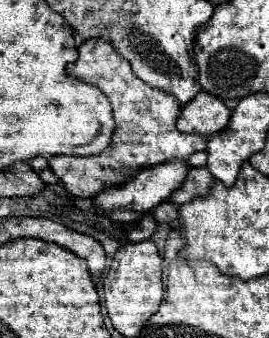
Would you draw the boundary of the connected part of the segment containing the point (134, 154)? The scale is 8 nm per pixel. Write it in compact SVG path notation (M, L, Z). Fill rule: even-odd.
M84 40L78 48L78 60L66 66L66 72L88 84L96 84L108 98L114 110L116 130L110 146L98 156L52 156L48 162L52 172L64 182L66 190L74 198L92 198L106 188L114 188L134 178L138 170L154 164L168 162L172 158L188 158L198 150L206 150L208 138L202 134L182 134L176 128L180 116L180 102L164 90L152 88L142 82L130 68L130 64L112 48L110 42Z

